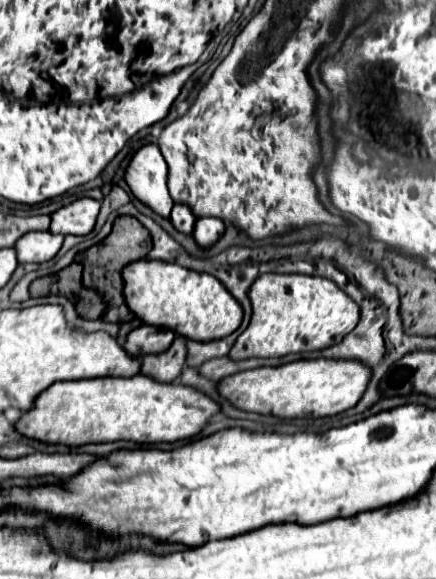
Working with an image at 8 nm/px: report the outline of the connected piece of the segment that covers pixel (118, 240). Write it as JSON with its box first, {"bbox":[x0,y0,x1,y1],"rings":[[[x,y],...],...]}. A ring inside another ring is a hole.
{"bbox":[83,216,151,324],"rings":[[[119,216],[115,220],[115,224],[113,224],[113,232],[103,242],[105,242],[105,248],[101,248],[95,266],[91,266],[91,270],[89,270],[89,266],[85,266],[83,284],[87,288],[97,288],[103,294],[103,300],[107,302],[107,312],[103,314],[103,320],[105,322],[123,324],[123,322],[133,320],[135,314],[129,310],[129,306],[125,304],[125,298],[123,298],[121,270],[127,264],[131,264],[133,260],[147,258],[147,254],[151,250],[151,234],[149,234],[149,230],[137,218],[133,218],[133,216]]]}

